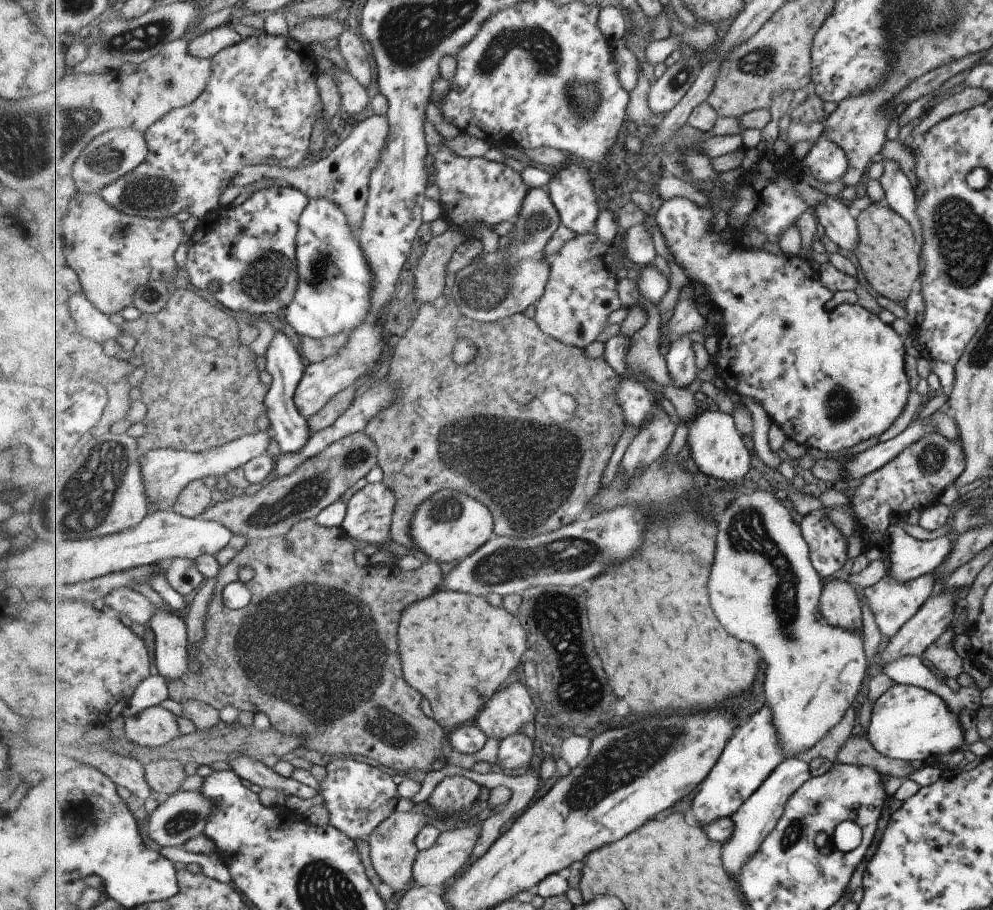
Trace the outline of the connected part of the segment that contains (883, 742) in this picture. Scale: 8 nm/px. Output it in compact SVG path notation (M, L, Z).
M895 685L873 705L866 734L870 744L884 756L930 766L964 745L964 731L958 714L952 714L940 695L912 685Z

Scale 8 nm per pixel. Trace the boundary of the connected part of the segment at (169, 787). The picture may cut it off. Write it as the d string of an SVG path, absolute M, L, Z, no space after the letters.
M153 761L146 765L146 780L163 800L182 792L187 775L185 764L180 761Z

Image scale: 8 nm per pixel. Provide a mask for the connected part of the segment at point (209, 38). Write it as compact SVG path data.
M231 23L223 24L211 31L206 31L196 37L189 46L192 56L198 58L213 59L218 56L225 48L234 46L245 39L240 28L236 28Z

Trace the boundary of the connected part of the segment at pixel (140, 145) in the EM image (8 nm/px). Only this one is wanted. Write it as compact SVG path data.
M135 127L114 129L95 138L76 161L70 182L80 193L101 193L107 186L133 173L148 160L149 139Z

